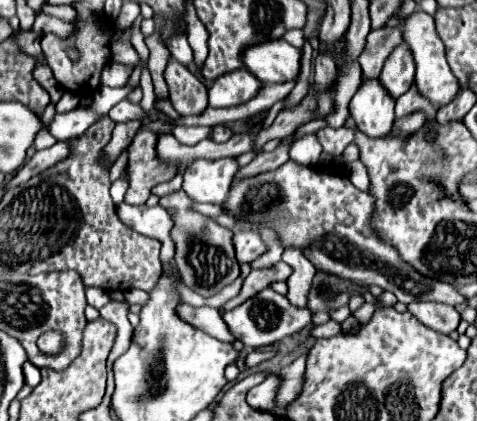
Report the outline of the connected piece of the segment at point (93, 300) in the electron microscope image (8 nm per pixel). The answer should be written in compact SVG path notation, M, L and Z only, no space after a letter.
M94 286L86 288L86 298L88 298L88 304L92 304L94 308L102 308L104 304L110 302L108 292L102 290L102 288L94 288Z

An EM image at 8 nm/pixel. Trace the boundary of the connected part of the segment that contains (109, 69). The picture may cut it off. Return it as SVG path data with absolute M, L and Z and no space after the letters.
M112 61L104 66L102 70L102 84L110 86L110 88L122 88L128 78L130 78L130 72L133 72L133 68L130 66L124 66Z

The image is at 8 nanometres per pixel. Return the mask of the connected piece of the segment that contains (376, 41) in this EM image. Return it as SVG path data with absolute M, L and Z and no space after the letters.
M394 26L390 32L370 32L366 38L366 48L360 54L362 76L378 76L384 60L400 42L402 42L400 26Z

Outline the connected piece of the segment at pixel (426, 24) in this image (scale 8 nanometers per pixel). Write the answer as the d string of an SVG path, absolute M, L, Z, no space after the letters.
M416 10L412 16L408 16L406 26L404 26L404 42L412 48L412 54L416 60L416 88L418 88L418 92L424 98L428 98L430 104L436 108L450 104L460 92L460 82L456 80L454 72L448 66L444 42L440 40L440 36L434 28L434 18L422 10Z

